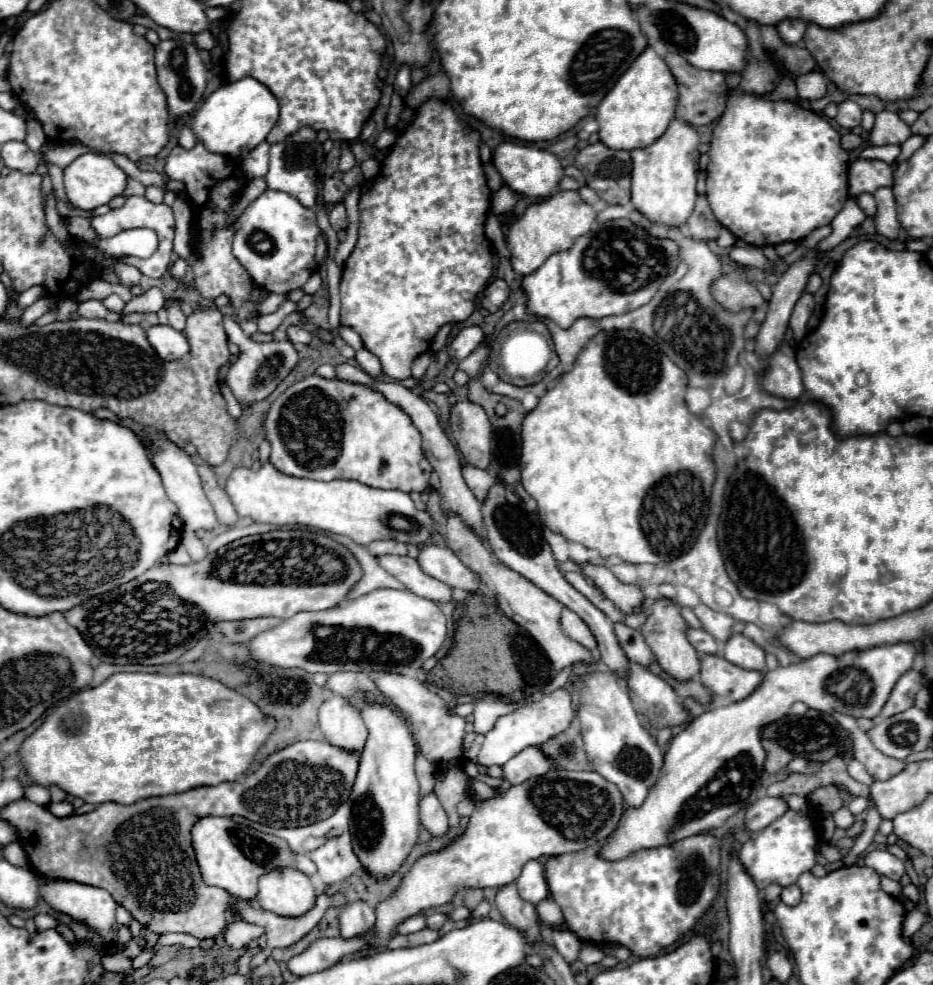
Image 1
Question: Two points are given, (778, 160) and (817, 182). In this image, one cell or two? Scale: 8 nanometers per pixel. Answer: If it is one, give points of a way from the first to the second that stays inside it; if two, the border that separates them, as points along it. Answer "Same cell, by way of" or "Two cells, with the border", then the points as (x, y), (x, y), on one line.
Same cell, by way of (795, 181)

